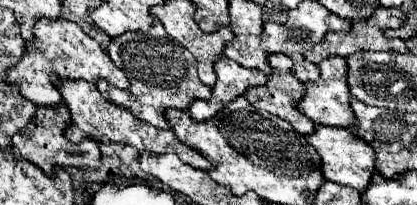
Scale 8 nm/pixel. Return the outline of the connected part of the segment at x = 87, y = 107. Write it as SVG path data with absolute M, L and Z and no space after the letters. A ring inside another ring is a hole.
M53 73L51 79L53 79L53 85L57 85L57 89L59 89L65 105L69 107L73 125L77 125L77 127L83 131L85 137L91 137L91 139L95 139L95 141L125 143L125 145L135 147L137 151L149 151L149 153L157 153L157 155L161 155L161 153L175 153L175 155L179 155L179 159L181 159L183 163L193 165L193 167L197 167L197 169L201 169L201 171L207 171L207 169L213 167L213 165L209 165L209 161L207 161L201 153L197 153L197 151L193 151L191 147L187 147L185 143L181 143L181 141L173 135L173 131L169 131L169 129L157 129L157 127L153 127L153 125L149 125L149 123L143 123L141 119L133 117L127 109L109 103L109 101L99 93L99 89L95 87L95 83L59 79L57 73Z

